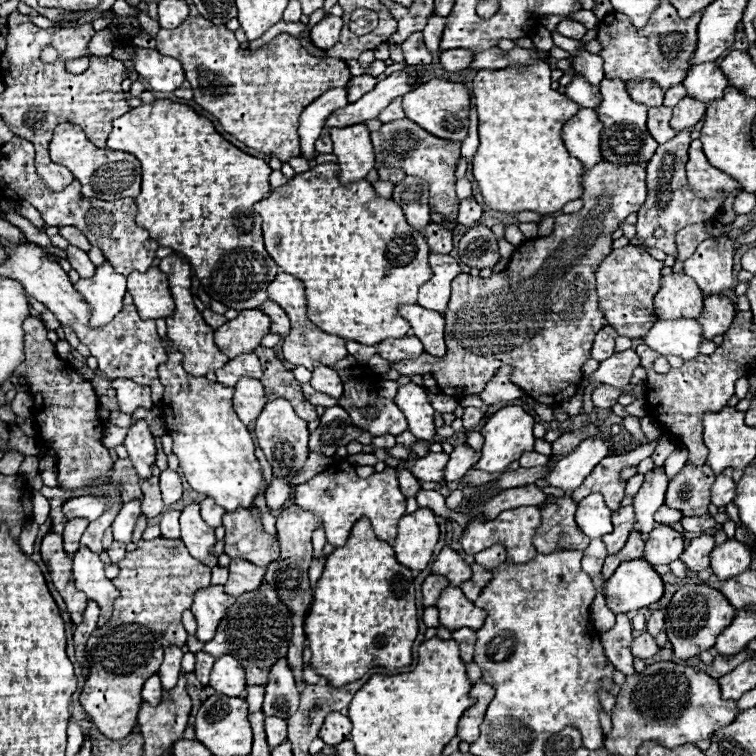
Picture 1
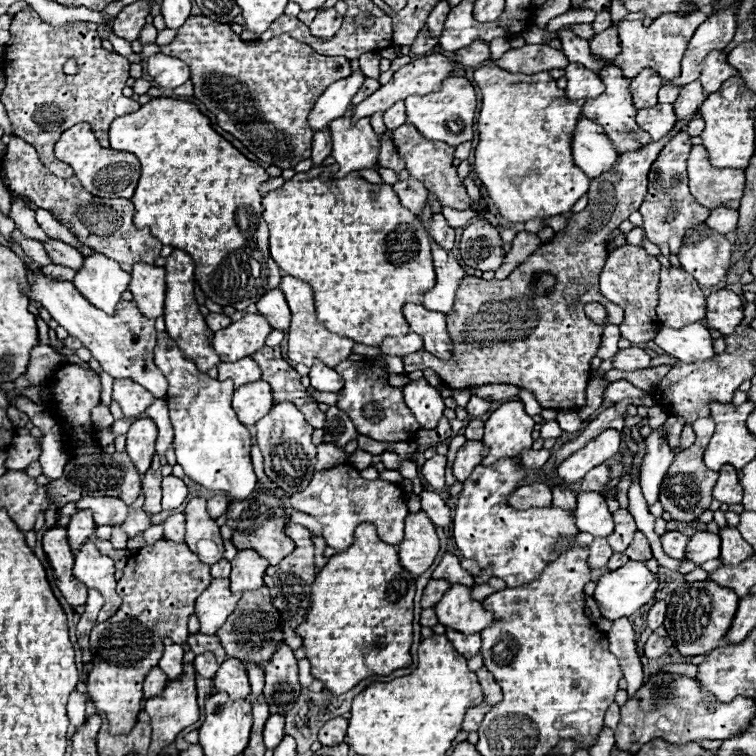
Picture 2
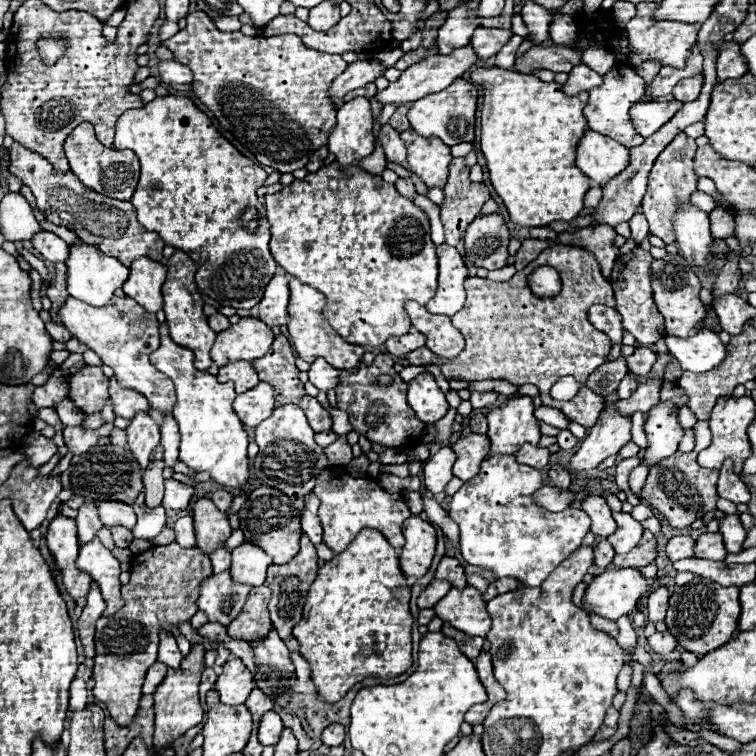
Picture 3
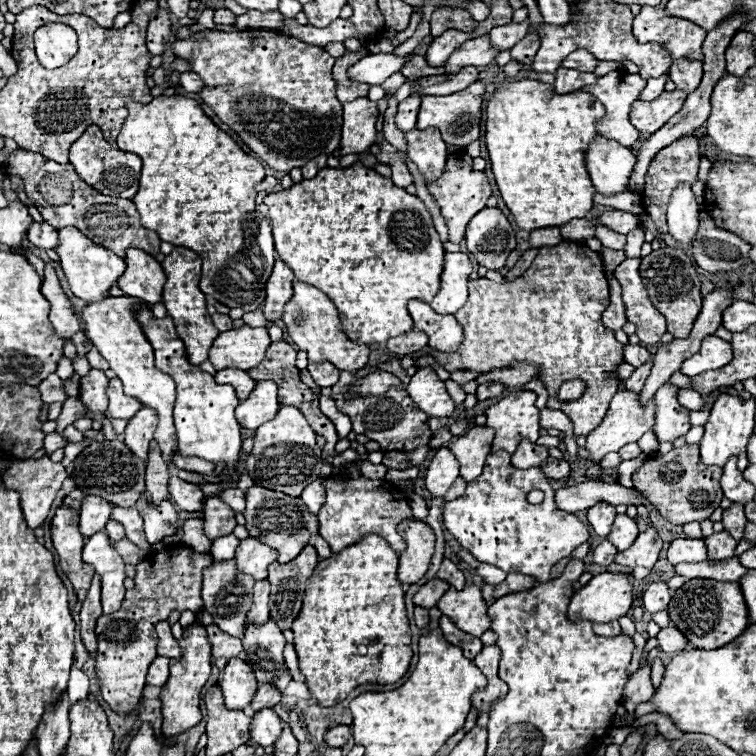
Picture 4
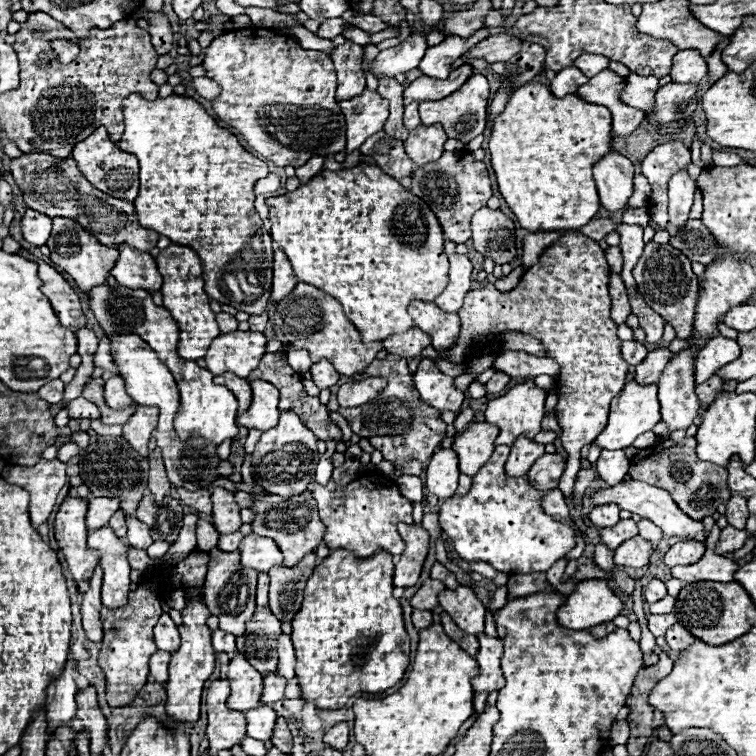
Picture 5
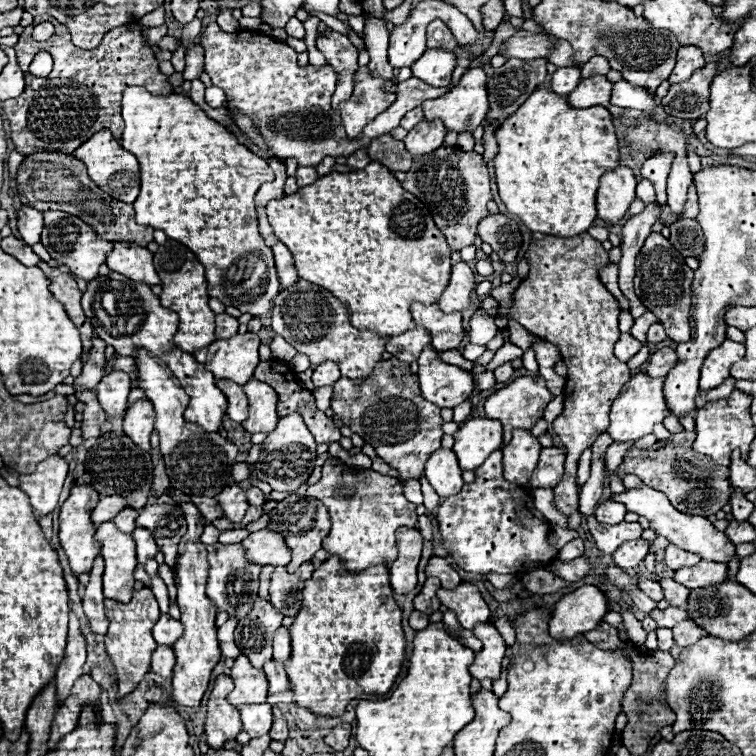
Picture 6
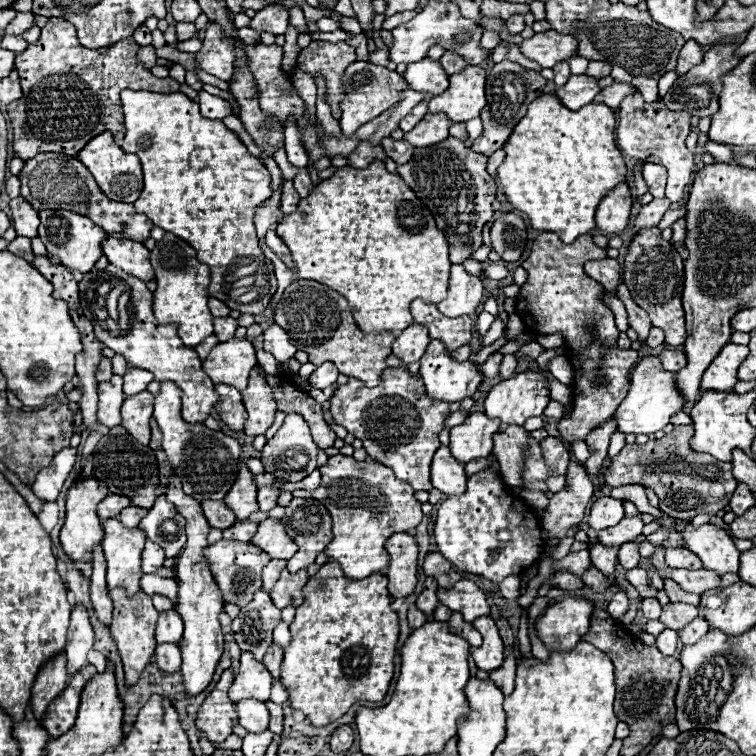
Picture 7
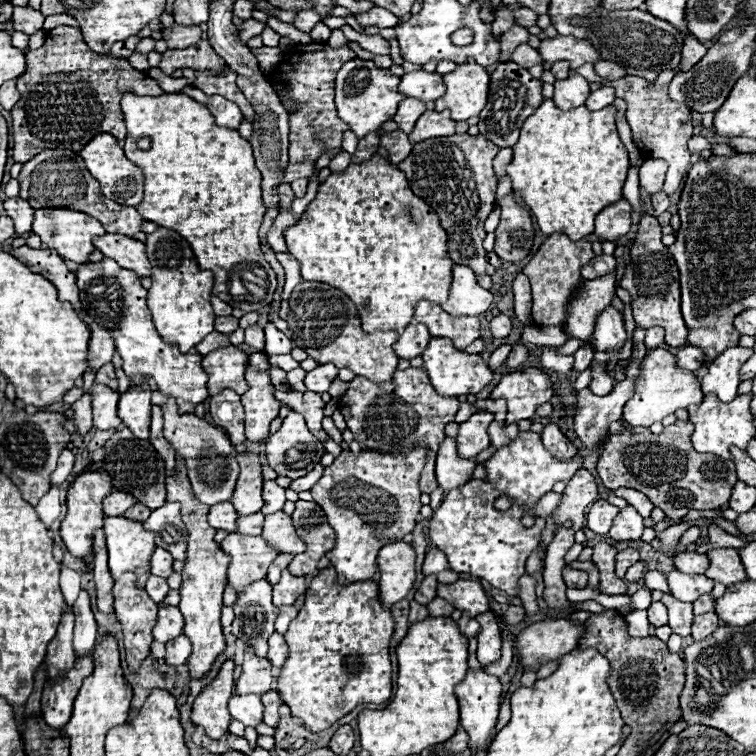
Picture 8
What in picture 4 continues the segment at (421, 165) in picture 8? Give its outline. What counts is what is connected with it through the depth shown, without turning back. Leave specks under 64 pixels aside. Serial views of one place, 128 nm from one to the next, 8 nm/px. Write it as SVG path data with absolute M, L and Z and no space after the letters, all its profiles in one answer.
M464 152L450 154L444 174L440 178L436 178L434 182L428 182L426 186L428 186L428 192L434 196L436 204L440 206L440 214L444 216L446 226L450 230L450 242L454 242L454 244L464 240L464 232L466 232L470 218L476 212L480 212L482 208L486 208L486 202L492 196L492 186L490 186L486 174L476 172L472 168L472 156L468 156Z

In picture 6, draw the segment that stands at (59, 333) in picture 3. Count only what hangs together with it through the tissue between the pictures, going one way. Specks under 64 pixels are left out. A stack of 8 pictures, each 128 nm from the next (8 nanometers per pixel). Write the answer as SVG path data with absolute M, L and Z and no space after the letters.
M40 262L38 268L42 268L42 272L46 274L46 278L50 278L50 292L64 304L66 308L66 314L70 316L70 320L76 324L76 328L80 330L80 336L82 336L82 344L84 344L84 352L82 352L82 364L86 364L86 354L90 354L90 344L92 344L92 336L94 336L94 328L92 324L88 322L88 318L84 316L82 312L82 306L80 306L80 298L82 298L82 292L78 290L76 286L76 280L58 270L58 268L50 268L46 262Z

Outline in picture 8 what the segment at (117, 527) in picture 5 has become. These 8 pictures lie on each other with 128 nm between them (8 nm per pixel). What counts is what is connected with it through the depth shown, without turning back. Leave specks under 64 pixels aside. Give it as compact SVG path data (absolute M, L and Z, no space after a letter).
M134 504L130 510L126 510L124 516L130 520L136 520L136 522L144 522L150 516L150 508L146 508L142 504Z

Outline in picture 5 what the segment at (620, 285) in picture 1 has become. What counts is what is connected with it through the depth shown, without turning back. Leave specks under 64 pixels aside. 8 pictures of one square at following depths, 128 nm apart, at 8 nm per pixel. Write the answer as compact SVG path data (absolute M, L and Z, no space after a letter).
M636 294L634 298L630 298L630 304L632 304L632 314L638 316L640 326L646 332L646 342L648 344L660 342L662 330L664 330L664 320L654 310L650 310L650 306L646 306L646 302L642 300L640 294Z

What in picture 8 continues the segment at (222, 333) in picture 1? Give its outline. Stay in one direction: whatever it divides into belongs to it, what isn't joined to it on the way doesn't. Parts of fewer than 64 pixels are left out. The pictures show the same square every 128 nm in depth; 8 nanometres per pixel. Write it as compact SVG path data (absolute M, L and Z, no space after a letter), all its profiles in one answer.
M236 346L220 348L206 354L202 360L202 366L210 376L206 384L208 394L214 396L220 390L234 390L236 394L244 394L248 390L248 382L244 380L246 358L248 354L244 354Z

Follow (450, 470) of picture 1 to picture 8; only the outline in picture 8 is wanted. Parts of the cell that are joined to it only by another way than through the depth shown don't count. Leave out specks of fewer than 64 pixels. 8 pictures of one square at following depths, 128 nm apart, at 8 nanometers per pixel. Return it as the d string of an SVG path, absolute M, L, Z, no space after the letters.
M476 412L466 422L460 424L460 432L456 436L458 456L474 458L478 452L490 446L490 438L486 430L492 420L494 416L490 412Z

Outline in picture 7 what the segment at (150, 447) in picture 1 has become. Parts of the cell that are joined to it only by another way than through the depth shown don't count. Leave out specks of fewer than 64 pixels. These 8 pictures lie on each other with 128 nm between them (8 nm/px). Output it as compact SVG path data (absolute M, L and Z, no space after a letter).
M144 390L140 394L128 396L122 404L122 426L144 446L150 442L150 418L152 418L152 400L154 396Z

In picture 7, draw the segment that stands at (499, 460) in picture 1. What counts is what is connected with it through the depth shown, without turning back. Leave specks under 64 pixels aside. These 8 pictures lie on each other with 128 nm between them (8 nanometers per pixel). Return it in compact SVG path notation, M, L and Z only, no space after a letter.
M526 370L526 372L520 372L500 384L496 384L488 396L486 396L486 414L490 418L500 418L500 430L506 430L508 426L512 424L518 424L522 426L530 416L540 416L544 412L544 408L548 406L550 402L550 390L548 390L548 376L546 374L540 374L540 372L532 372L532 370Z

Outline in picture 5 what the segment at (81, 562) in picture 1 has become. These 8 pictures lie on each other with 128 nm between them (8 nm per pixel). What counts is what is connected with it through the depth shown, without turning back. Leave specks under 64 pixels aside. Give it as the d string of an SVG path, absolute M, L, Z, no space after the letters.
M104 526L88 536L88 546L100 550L100 566L104 568L102 582L102 604L106 608L120 608L128 602L130 586L130 564L128 544L122 542L114 530Z

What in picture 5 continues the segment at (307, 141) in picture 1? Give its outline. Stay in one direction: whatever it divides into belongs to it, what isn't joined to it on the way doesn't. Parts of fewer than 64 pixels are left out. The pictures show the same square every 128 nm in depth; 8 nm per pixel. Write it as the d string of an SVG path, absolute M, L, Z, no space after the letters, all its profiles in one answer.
M412 30L410 36L392 48L382 50L376 60L372 60L372 72L378 76L396 76L406 74L408 70L420 64L420 58L426 52L426 36L422 30Z

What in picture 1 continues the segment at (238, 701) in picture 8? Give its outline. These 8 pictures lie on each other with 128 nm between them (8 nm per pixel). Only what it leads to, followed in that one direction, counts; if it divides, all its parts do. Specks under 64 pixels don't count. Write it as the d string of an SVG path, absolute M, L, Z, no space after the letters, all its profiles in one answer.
M268 716L266 718L266 738L268 746L276 748L286 740L286 720L278 716Z

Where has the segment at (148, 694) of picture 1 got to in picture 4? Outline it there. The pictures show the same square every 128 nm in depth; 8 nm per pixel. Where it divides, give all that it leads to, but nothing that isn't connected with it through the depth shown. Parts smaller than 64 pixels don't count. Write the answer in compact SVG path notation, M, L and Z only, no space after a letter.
M162 656L154 658L154 662L150 664L146 682L158 688L162 688L168 682L168 658L162 658Z

